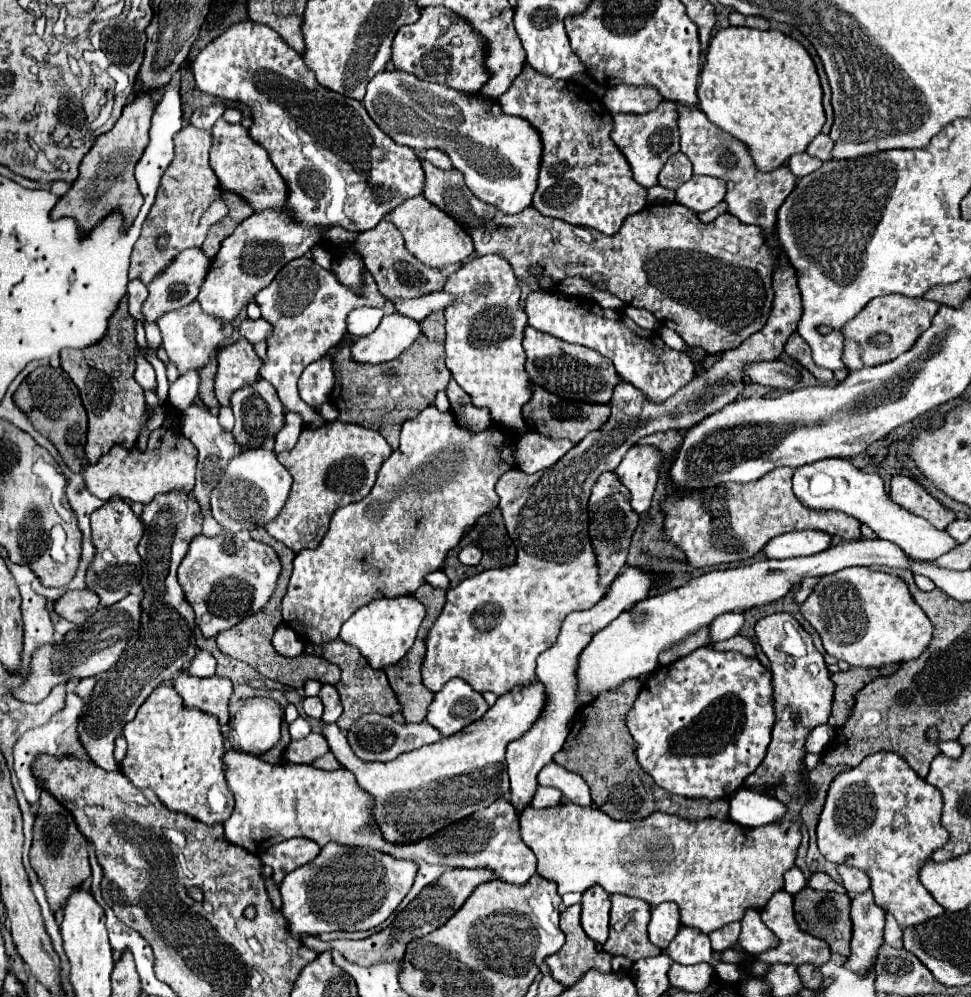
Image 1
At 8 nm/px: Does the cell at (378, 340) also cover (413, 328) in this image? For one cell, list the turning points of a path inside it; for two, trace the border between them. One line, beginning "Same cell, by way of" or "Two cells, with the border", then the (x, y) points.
Same cell, by way of (395, 339)

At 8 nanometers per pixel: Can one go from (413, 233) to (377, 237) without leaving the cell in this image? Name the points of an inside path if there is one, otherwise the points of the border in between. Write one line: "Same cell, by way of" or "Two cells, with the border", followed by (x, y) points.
Two cells, with the border (386, 218), (390, 219), (392, 224), (395, 224), (396, 228), (400, 230), (404, 237), (406, 248), (426, 266), (439, 268), (450, 264), (462, 264)

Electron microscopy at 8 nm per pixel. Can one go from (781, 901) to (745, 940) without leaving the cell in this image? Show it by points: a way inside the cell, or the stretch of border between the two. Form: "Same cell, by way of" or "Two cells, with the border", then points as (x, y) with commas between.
Two cells, with the border (746, 955), (757, 956), (764, 952), (769, 952), (779, 944), (776, 935), (762, 922), (759, 911)

